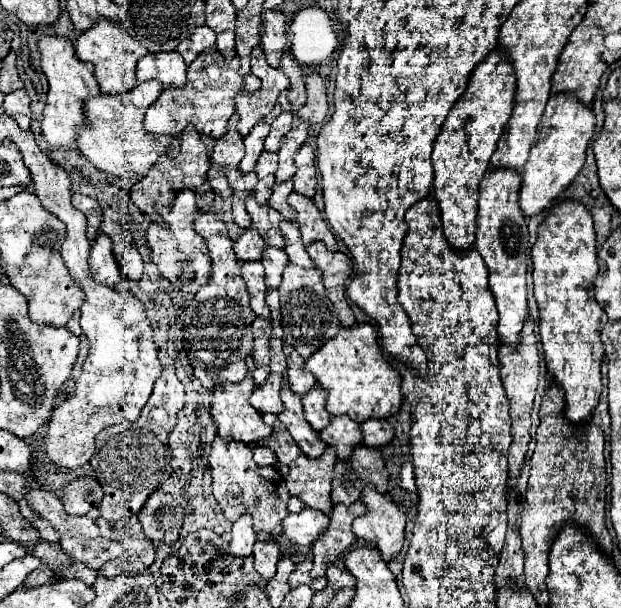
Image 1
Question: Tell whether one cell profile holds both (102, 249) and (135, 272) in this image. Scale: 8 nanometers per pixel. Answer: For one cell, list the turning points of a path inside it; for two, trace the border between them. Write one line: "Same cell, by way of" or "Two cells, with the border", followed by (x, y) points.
Two cells, with the border (116, 256), (117, 261), (123, 268), (123, 273), (125, 277)

